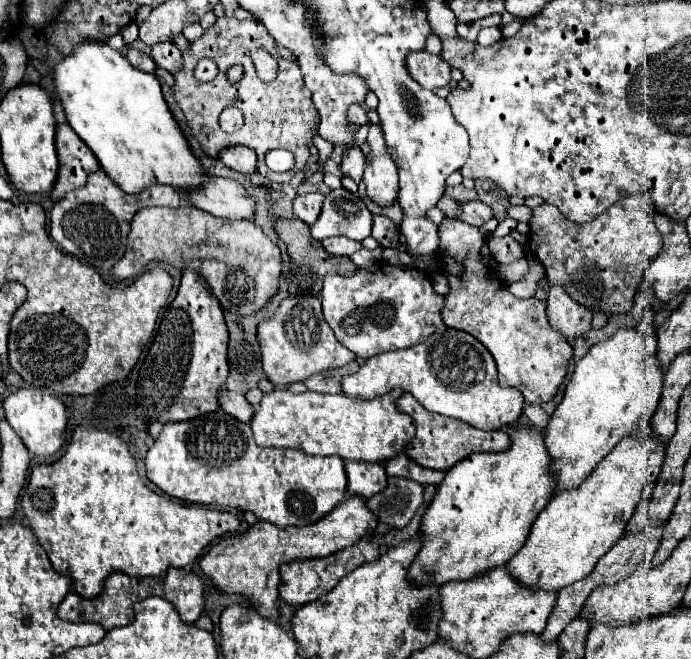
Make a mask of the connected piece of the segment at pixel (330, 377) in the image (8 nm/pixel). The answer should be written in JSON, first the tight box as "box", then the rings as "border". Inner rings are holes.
{"box":[305,362,359,394],"border":[[[351,362],[343,368],[335,368],[335,370],[325,370],[317,376],[311,376],[305,380],[305,386],[313,392],[321,392],[321,394],[337,394],[341,392],[341,380],[347,374],[355,374],[359,370],[357,362]]]}

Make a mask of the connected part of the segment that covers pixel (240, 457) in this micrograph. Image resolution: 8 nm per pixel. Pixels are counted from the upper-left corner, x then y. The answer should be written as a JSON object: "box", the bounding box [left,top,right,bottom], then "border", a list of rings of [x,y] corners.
{"box":[145,410,345,528],"border":[[[223,410],[211,412],[187,422],[165,424],[155,444],[145,456],[147,478],[169,496],[177,496],[185,502],[239,508],[243,512],[253,512],[257,520],[271,522],[279,528],[315,524],[325,514],[329,514],[345,498],[345,468],[339,456],[307,456],[301,450],[281,450],[281,448],[259,448],[253,440],[249,424],[235,420]]]}

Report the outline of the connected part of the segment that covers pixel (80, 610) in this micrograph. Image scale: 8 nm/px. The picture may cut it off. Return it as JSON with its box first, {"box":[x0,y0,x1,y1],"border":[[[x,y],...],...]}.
{"box":[57,572,141,630],"border":[[[115,572],[107,578],[103,592],[91,600],[85,600],[79,594],[69,592],[65,596],[65,600],[59,604],[57,614],[61,620],[69,620],[69,622],[95,622],[105,630],[111,630],[117,626],[127,626],[133,620],[133,604],[141,600],[139,598],[139,582],[141,582],[139,578],[131,578],[127,574]]]}

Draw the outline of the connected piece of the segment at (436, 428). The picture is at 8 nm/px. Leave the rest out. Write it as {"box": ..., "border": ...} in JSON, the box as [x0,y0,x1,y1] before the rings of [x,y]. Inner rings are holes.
{"box":[397,394,511,470],"border":[[[403,394],[397,400],[397,408],[405,414],[409,414],[417,422],[417,434],[411,442],[411,446],[405,448],[405,454],[417,462],[423,468],[431,470],[449,470],[453,468],[459,460],[475,454],[475,452],[503,452],[509,448],[511,438],[507,436],[505,430],[493,430],[493,432],[483,432],[479,428],[473,428],[469,424],[463,424],[461,420],[447,418],[441,414],[431,414],[427,412],[411,394]]]}

